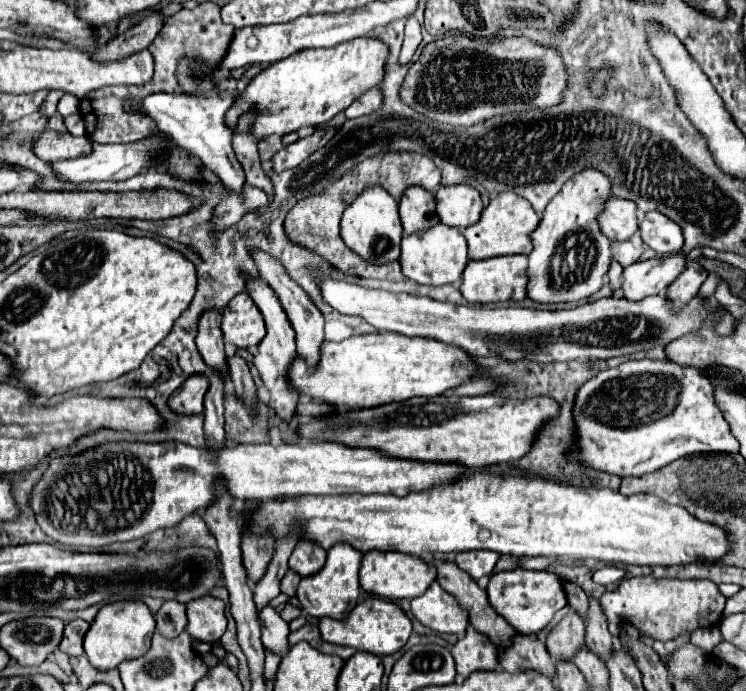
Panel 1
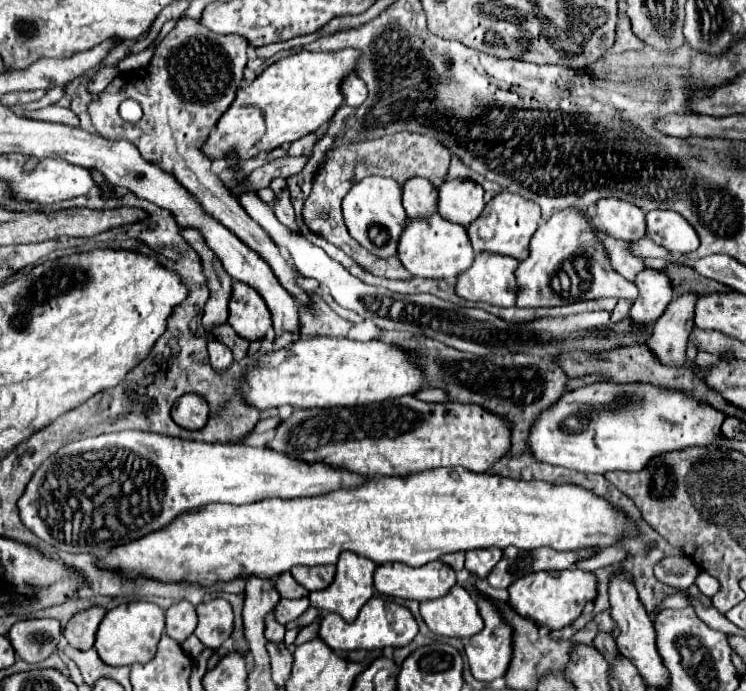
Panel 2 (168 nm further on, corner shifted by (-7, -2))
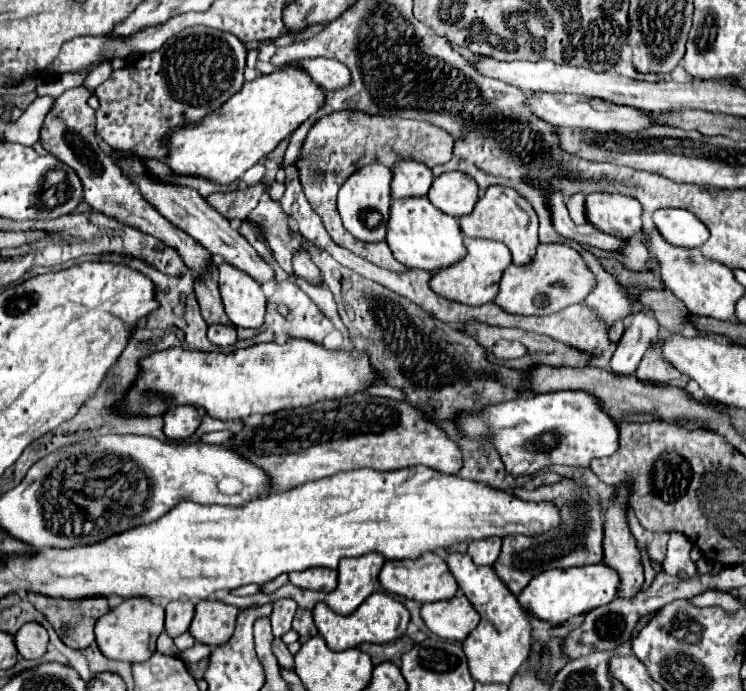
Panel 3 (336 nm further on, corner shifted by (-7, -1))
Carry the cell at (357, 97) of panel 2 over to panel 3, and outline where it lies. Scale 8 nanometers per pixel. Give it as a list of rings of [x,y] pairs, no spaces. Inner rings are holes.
[[[298,59],[294,61],[296,67],[306,69],[306,73],[312,77],[312,81],[316,81],[316,85],[334,91],[334,89],[342,89],[346,85],[350,85],[350,71],[340,65],[338,61],[332,59]]]

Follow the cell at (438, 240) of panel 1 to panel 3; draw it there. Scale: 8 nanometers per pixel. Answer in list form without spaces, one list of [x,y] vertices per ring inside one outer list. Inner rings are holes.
[[[426,195],[424,197],[402,197],[402,199],[392,201],[386,243],[392,249],[394,257],[406,267],[416,267],[416,269],[434,273],[442,267],[458,263],[466,255],[462,237],[464,235],[460,231],[458,219],[446,213],[440,213],[440,209],[436,209],[428,201]]]

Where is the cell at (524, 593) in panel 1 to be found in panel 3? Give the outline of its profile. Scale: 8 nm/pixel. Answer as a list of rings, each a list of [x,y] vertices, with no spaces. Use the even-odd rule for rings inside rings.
[[[602,563],[584,565],[584,567],[570,567],[570,569],[550,569],[536,575],[528,587],[518,595],[518,601],[524,609],[528,609],[534,617],[548,621],[550,625],[562,625],[574,615],[584,615],[604,603],[616,599],[620,585],[618,573]]]

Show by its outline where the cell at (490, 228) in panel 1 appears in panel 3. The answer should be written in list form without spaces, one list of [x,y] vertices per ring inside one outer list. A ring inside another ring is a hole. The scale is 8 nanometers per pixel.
[[[492,185],[486,189],[486,193],[478,199],[476,209],[468,217],[458,219],[460,229],[468,237],[486,237],[486,239],[496,239],[502,241],[510,253],[512,253],[512,263],[524,265],[532,261],[536,247],[538,247],[538,217],[530,203],[518,195],[512,187],[502,187],[502,185]]]

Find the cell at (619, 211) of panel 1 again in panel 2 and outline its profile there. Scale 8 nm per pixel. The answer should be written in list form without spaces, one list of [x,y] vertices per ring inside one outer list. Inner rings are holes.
[[[604,198],[596,204],[596,212],[592,216],[592,224],[618,240],[628,240],[636,242],[646,236],[646,222],[644,222],[644,212],[618,198]]]

